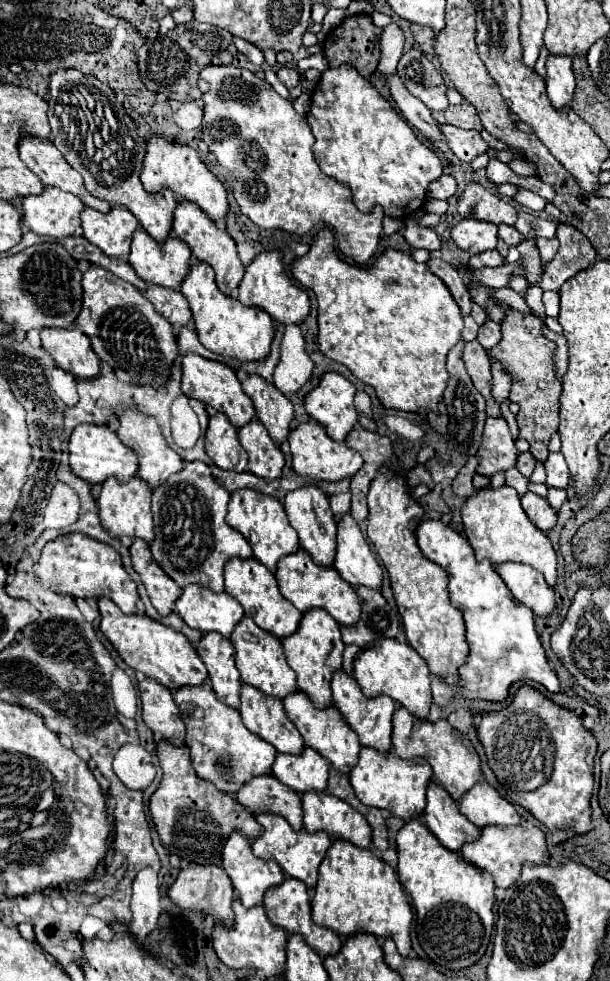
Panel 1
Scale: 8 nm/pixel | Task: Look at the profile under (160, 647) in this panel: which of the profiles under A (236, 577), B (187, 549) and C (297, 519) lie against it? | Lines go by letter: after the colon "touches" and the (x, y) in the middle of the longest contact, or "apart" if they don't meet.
A: apart
B: apart
C: apart

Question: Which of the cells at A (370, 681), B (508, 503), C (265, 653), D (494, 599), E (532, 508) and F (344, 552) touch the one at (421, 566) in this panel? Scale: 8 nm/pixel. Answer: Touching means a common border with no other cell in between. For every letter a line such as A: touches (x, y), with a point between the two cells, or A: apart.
A: touches (419, 656)
B: apart
C: apart
D: touches (447, 590)
E: apart
F: touches (372, 548)

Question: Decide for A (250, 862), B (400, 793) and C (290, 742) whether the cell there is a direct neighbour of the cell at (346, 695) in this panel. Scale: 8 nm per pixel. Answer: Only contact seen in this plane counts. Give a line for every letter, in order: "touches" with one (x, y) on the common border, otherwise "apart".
A: apart
B: touches (375, 748)
C: apart

